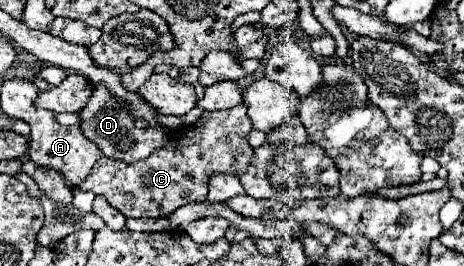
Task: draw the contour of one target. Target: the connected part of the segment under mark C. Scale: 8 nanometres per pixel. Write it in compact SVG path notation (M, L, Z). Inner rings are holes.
M240 103L232 109L204 113L204 117L190 125L174 131L174 145L154 151L148 159L138 163L122 163L102 157L90 171L90 175L72 189L92 191L104 197L114 209L122 211L132 219L146 217L168 217L178 207L206 201L210 175L224 173L240 177L252 159L252 147L246 141L252 125L246 115L246 105Z

